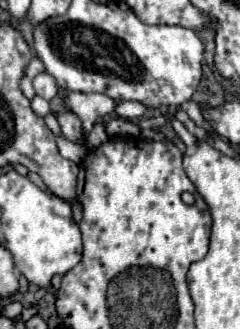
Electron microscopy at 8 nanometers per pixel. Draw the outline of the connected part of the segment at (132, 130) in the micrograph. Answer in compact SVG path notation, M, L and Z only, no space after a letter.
M124 119L108 121L106 131L108 131L108 137L136 137L136 135L140 135L138 125L130 123L130 121L124 121Z

